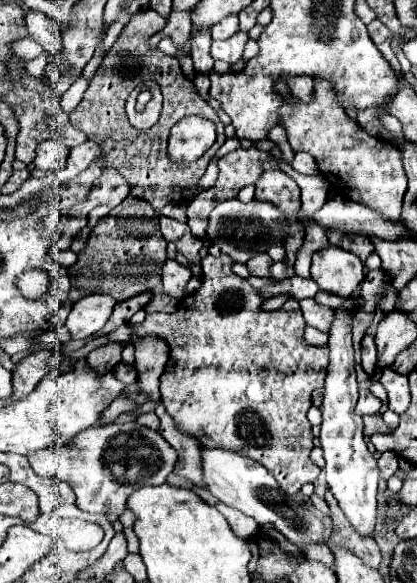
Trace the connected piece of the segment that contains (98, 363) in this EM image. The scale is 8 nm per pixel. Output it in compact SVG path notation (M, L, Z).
M109 342L107 346L93 350L93 352L87 356L87 364L89 364L99 376L103 376L105 372L111 372L117 362L121 362L121 350L123 350L123 344L121 344L121 342Z

